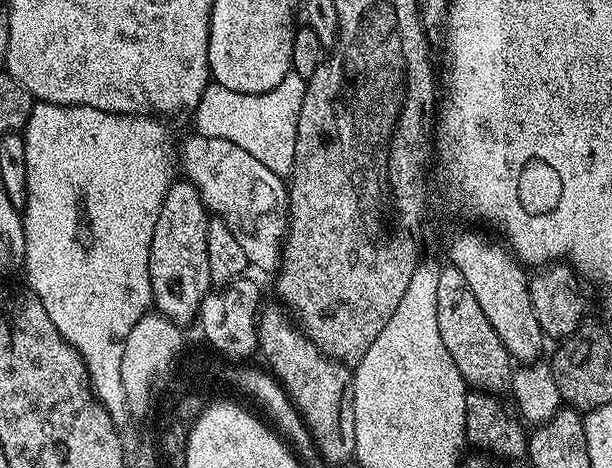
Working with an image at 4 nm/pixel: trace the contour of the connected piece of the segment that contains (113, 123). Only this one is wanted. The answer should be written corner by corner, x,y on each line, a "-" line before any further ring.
34,101
33,111
27,120
23,137
27,152
27,200
23,211
25,224
25,261
23,271
29,277
28,289
47,308
47,316
51,316
51,324
77,350
77,354
85,362
85,371
89,374
89,385
100,405
110,414
120,416
126,413
125,393
123,392
123,348
131,328
135,328
144,314
150,313
153,306
153,293
149,279
149,249
155,232
155,220
159,220
159,208
163,208
163,200
169,187
175,181
175,142
173,138
156,122
153,116
136,114
107,114
90,106
60,106
50,102

